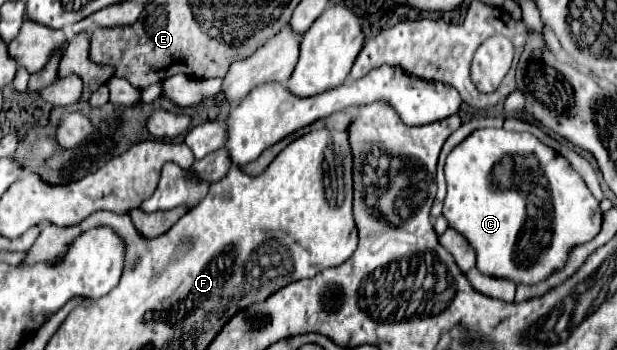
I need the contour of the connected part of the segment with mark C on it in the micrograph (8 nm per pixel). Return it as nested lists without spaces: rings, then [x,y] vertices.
[[[477,129],[461,141],[445,163],[447,197],[443,215],[449,227],[463,233],[477,251],[477,267],[485,275],[507,277],[519,283],[537,283],[561,269],[573,245],[593,239],[601,229],[599,201],[593,197],[583,177],[571,163],[539,141],[531,133],[513,133],[505,129]]]

